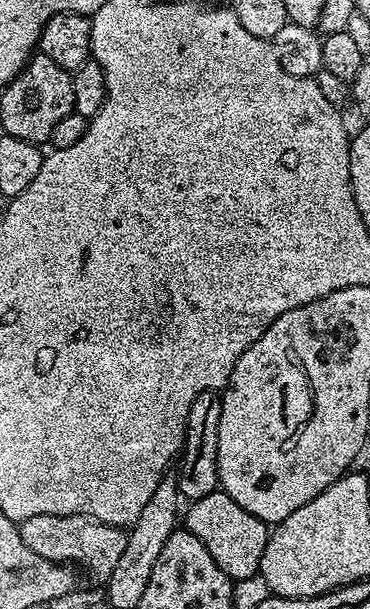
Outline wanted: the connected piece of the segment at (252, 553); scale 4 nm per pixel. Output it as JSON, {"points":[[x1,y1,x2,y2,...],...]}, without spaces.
{"points":[[220,489,207,493,207,497,192,500,188,506,189,512,186,515,184,512,183,515,184,530,203,541,215,565,219,565,219,569,223,569,223,573,227,573,229,579,246,579,260,572,263,549,267,549,267,541,271,534,270,524,247,513,243,505,231,501,231,497,227,497,227,493]]}

